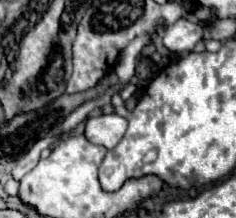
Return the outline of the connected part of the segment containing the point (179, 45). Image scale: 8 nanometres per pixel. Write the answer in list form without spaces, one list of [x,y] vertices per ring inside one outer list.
[[[178,19],[164,31],[164,47],[172,53],[190,53],[194,45],[202,39],[202,31],[202,27]]]

